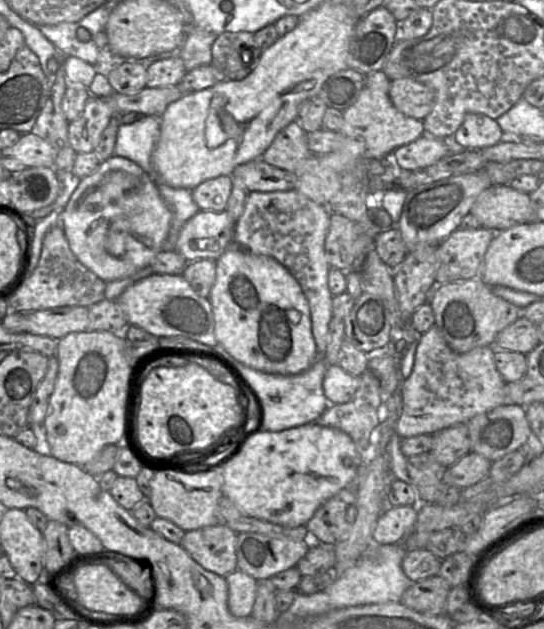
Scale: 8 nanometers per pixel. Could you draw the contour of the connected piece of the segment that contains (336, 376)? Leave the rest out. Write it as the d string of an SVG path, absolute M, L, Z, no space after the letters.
M338 364L328 365L324 380L323 391L329 404L349 402L360 385L360 376L354 376Z

